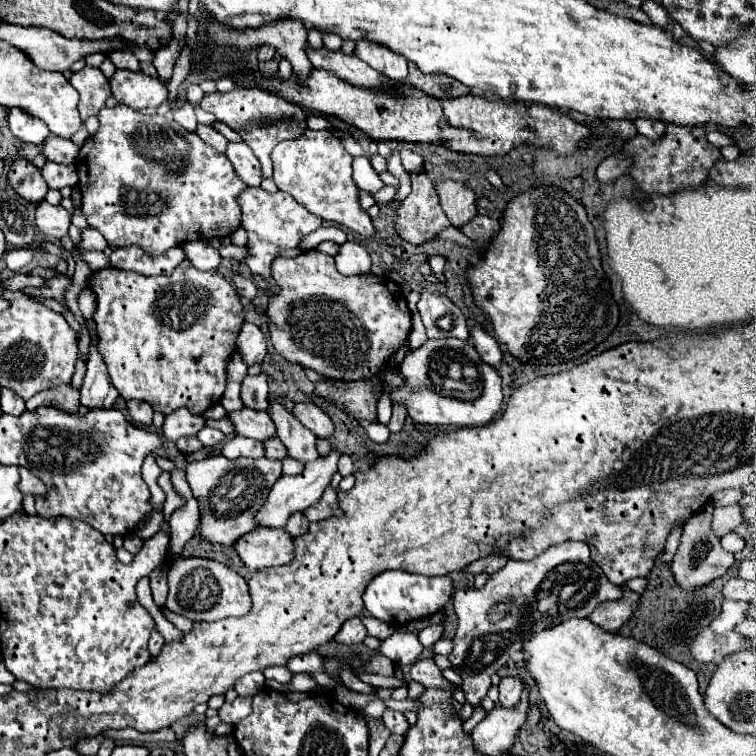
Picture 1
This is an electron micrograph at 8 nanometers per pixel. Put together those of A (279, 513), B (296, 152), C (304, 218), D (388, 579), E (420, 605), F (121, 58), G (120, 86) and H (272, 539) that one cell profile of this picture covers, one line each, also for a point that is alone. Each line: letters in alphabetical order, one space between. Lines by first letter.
A
B
C
D E
F
G
H

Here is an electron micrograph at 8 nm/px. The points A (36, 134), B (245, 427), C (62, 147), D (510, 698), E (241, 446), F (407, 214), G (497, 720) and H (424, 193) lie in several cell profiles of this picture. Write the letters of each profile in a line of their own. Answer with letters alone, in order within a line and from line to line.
A
B
C
D
E
F H
G

